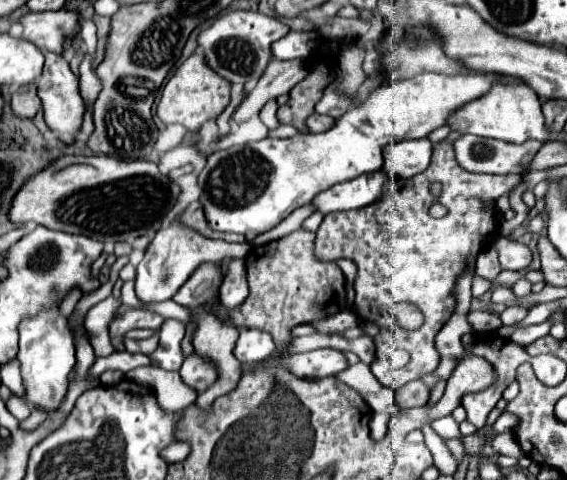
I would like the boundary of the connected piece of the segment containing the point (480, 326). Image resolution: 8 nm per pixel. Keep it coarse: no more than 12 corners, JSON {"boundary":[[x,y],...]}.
{"boundary":[[470,311],[474,333],[494,333],[502,327],[492,311]]}

